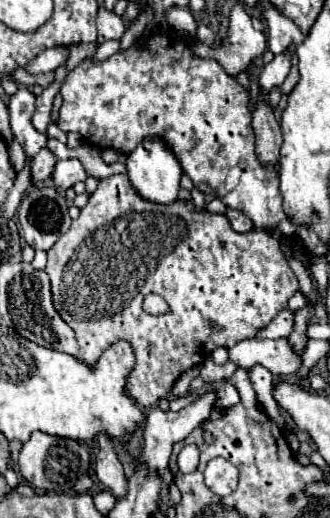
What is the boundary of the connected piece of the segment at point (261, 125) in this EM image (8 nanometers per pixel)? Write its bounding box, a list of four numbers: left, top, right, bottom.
[253,98,281,164]

